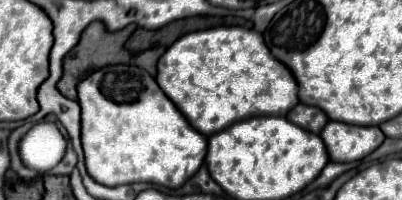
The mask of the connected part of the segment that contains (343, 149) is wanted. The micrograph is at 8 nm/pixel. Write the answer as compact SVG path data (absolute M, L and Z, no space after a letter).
M328 121L320 133L330 161L358 161L370 155L386 139L380 127L360 127L340 121Z

